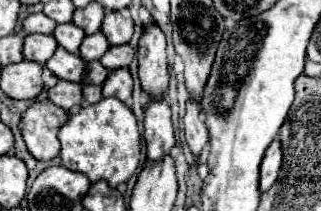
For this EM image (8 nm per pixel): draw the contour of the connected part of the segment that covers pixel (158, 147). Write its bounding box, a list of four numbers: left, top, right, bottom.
[144,99,176,161]

